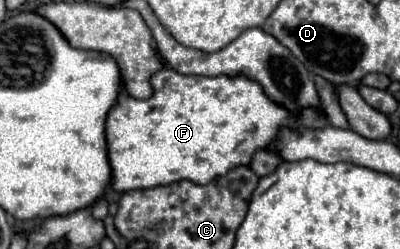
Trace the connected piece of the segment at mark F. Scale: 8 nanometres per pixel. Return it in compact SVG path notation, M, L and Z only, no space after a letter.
M170 67L160 69L154 77L152 77L152 87L154 87L154 95L146 101L134 99L126 93L120 93L118 103L110 109L108 119L106 119L106 141L108 141L108 157L110 157L110 165L112 165L112 187L116 191L132 191L132 189L150 189L150 187L158 187L158 185L170 185L182 179L188 179L192 183L198 185L206 185L216 177L226 175L228 171L232 171L234 167L242 167L242 165L250 165L252 157L256 151L270 147L270 143L274 143L274 135L278 135L278 131L282 127L326 127L328 125L328 117L322 111L322 115L314 115L314 111L306 111L302 109L302 119L294 119L294 115L290 115L290 111L286 111L286 107L278 107L278 103L274 103L260 87L260 83L248 79L246 75L218 75L218 77L200 77L200 75L182 75Z

